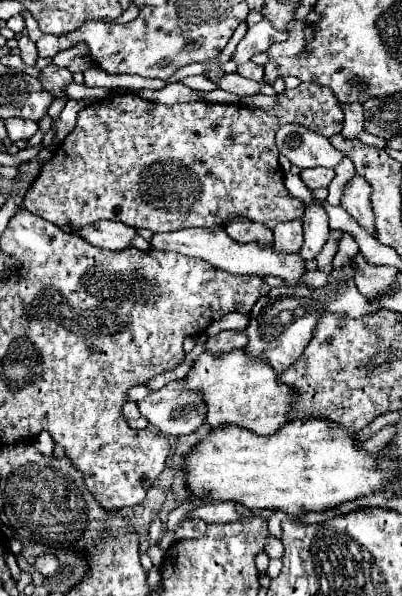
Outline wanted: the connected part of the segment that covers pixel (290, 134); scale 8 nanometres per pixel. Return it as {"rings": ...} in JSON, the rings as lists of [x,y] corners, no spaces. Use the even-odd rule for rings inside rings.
{"rings":[[[298,124],[282,126],[276,134],[276,144],[280,154],[284,154],[298,168],[334,168],[344,156],[330,146],[328,138],[314,134]]]}

